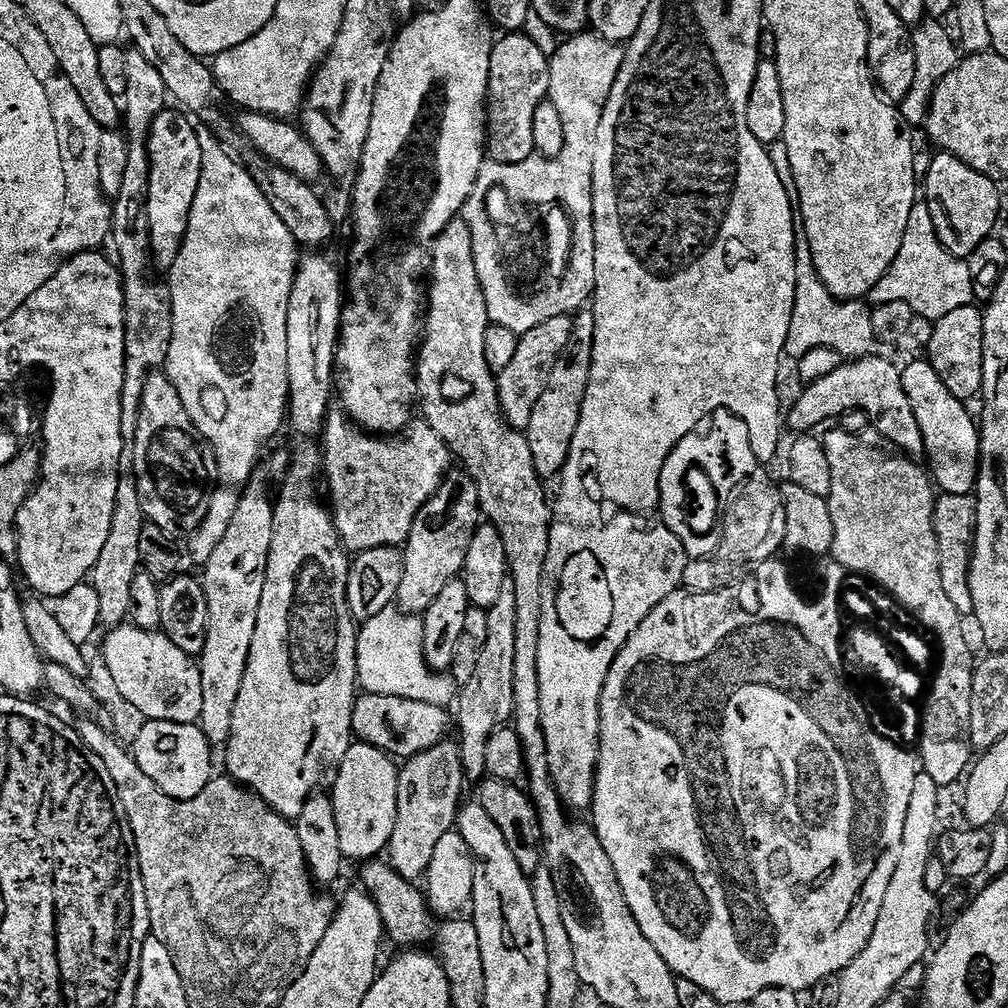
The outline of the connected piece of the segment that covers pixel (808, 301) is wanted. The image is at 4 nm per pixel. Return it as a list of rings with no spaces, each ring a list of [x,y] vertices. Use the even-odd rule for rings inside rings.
[[[802,234],[796,237],[796,289],[794,290],[794,314],[790,318],[790,334],[786,334],[786,346],[784,356],[799,362],[810,350],[829,348],[834,350],[845,361],[861,360],[867,356],[881,356],[884,360],[895,361],[896,348],[885,344],[874,334],[874,322],[872,321],[872,308],[867,303],[858,300],[835,300],[826,290],[822,278],[818,278],[818,270],[814,266],[814,258],[810,254],[810,242]]]

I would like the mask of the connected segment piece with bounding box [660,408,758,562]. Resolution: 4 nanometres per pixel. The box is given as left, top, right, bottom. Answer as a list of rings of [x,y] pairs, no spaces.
[[[724,408],[712,412],[666,458],[660,475],[660,506],[667,510],[663,517],[664,525],[679,538],[684,544],[684,549],[689,561],[700,562],[711,557],[719,549],[720,539],[724,537],[724,511],[722,506],[728,506],[729,500],[714,500],[712,488],[706,480],[706,476],[698,468],[712,468],[714,464],[720,466],[718,458],[726,458],[728,466],[740,468],[740,478],[751,481],[758,471],[758,465],[754,458],[754,450],[750,442],[750,430],[742,418],[738,418],[733,412],[727,412]]]

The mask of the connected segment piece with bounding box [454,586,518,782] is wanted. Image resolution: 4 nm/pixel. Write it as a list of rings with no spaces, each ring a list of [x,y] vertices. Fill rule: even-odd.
[[[511,586],[502,590],[502,595],[498,597],[498,602],[490,606],[487,610],[488,626],[486,629],[486,642],[480,646],[478,654],[478,670],[474,670],[474,678],[466,682],[459,689],[458,705],[460,709],[454,712],[454,720],[460,723],[460,736],[458,743],[462,754],[462,766],[464,775],[469,781],[480,782],[486,776],[486,742],[490,742],[490,734],[494,730],[505,727],[513,719],[514,710],[514,650],[516,625],[518,623],[518,609],[515,606],[514,590]]]

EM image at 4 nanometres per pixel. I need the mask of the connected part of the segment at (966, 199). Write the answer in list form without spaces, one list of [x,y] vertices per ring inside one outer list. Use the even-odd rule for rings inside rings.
[[[948,152],[933,155],[930,170],[922,180],[922,196],[934,218],[934,230],[950,254],[967,258],[983,240],[989,239],[1000,216],[1000,192],[997,181],[978,174],[966,162]]]

